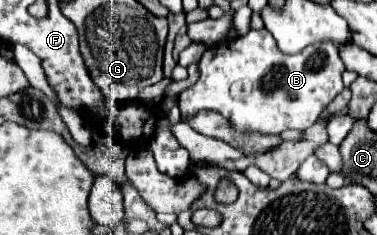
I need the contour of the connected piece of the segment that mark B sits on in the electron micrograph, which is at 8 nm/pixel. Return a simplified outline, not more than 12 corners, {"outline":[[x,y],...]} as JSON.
{"outline":[[267,29],[209,47],[181,119],[309,129],[345,85],[333,43],[285,55]]}

